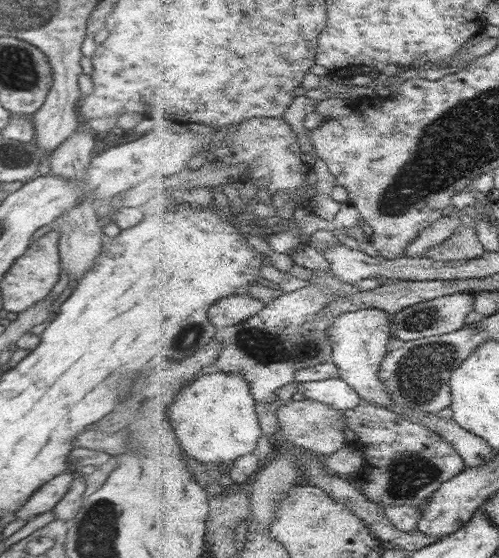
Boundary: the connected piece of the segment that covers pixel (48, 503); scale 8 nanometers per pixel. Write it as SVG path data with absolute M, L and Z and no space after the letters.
M74 471L56 475L53 479L45 482L37 491L30 494L25 506L17 510L16 519L27 520L31 516L52 511L60 499L69 491L74 478Z

